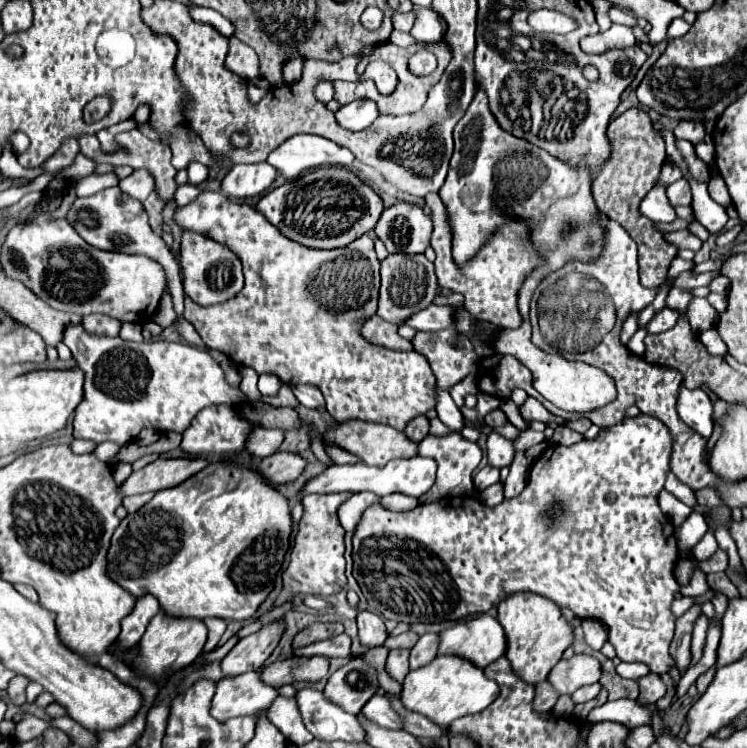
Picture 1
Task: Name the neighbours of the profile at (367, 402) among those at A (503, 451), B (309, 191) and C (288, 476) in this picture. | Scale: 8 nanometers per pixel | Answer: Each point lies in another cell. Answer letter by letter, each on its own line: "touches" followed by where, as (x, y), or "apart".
A: apart
B: touches (302, 243)
C: apart

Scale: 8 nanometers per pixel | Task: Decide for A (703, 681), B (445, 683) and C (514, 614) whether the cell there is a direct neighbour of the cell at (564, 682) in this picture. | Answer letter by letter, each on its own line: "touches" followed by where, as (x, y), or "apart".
A: apart
B: apart
C: touches (553, 667)

